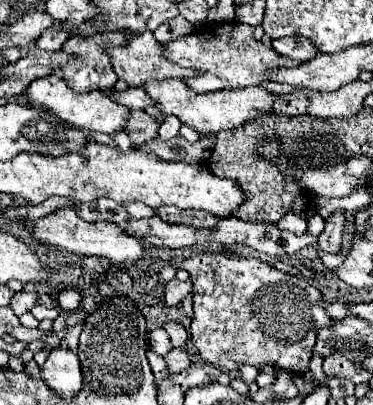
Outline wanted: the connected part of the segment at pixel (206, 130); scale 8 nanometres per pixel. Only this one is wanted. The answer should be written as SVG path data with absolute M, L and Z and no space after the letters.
M148 80L144 84L144 90L156 100L158 108L164 116L174 114L180 118L180 122L186 122L192 126L198 134L216 134L220 130L238 128L250 120L256 120L260 116L272 114L272 106L276 102L276 94L260 88L260 86L246 86L240 90L222 90L222 92L210 92L210 94L196 94L184 80Z

